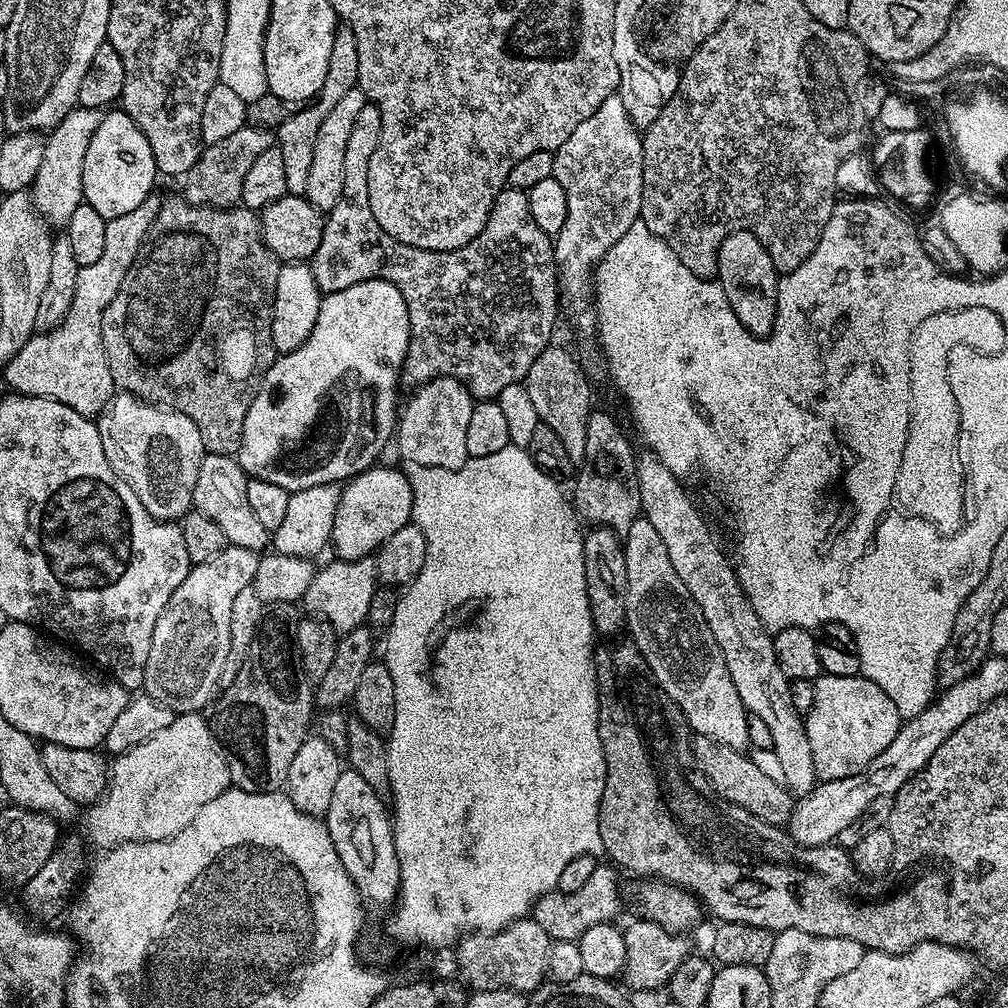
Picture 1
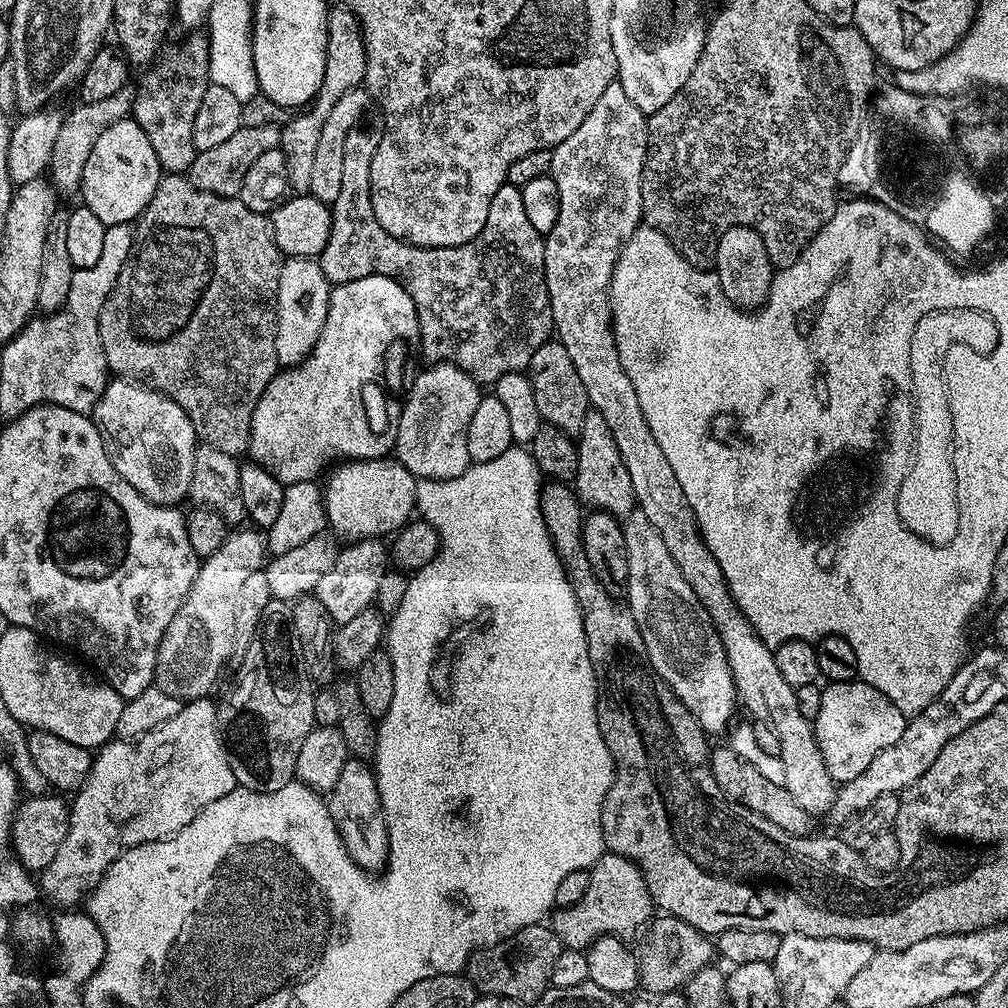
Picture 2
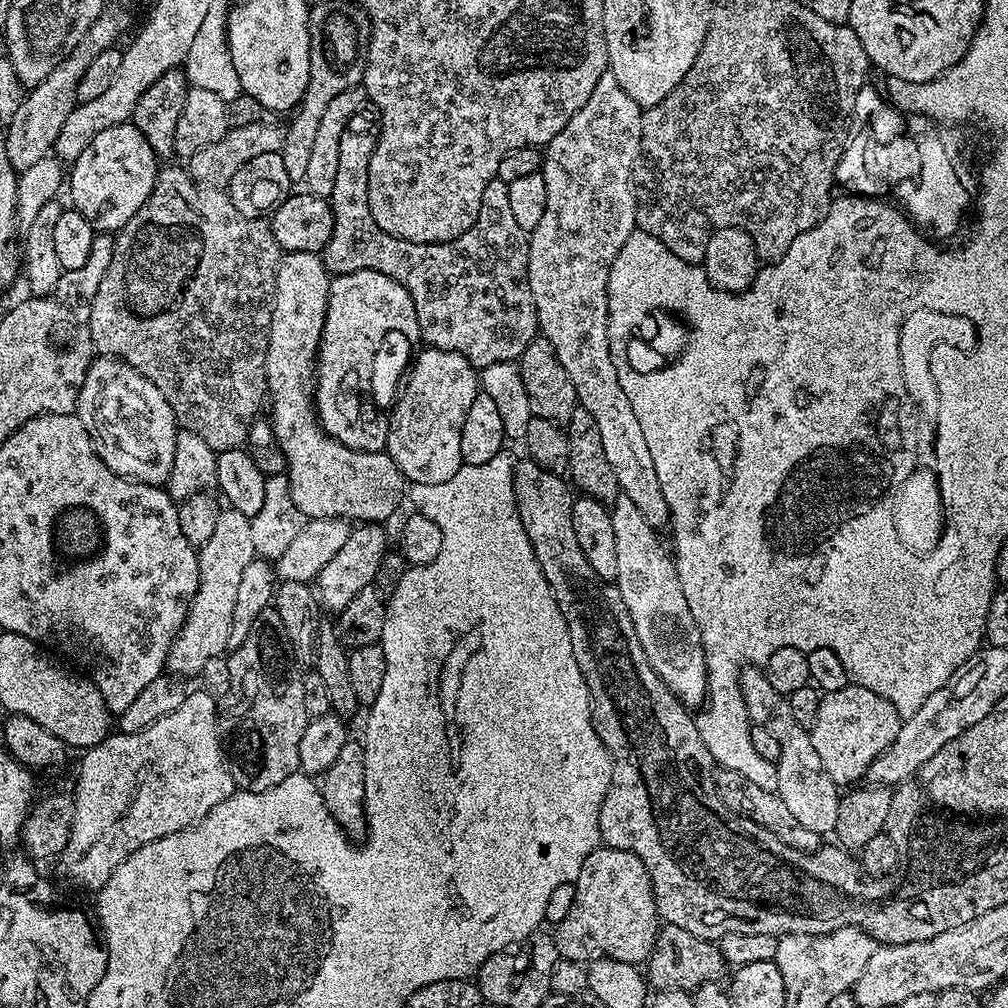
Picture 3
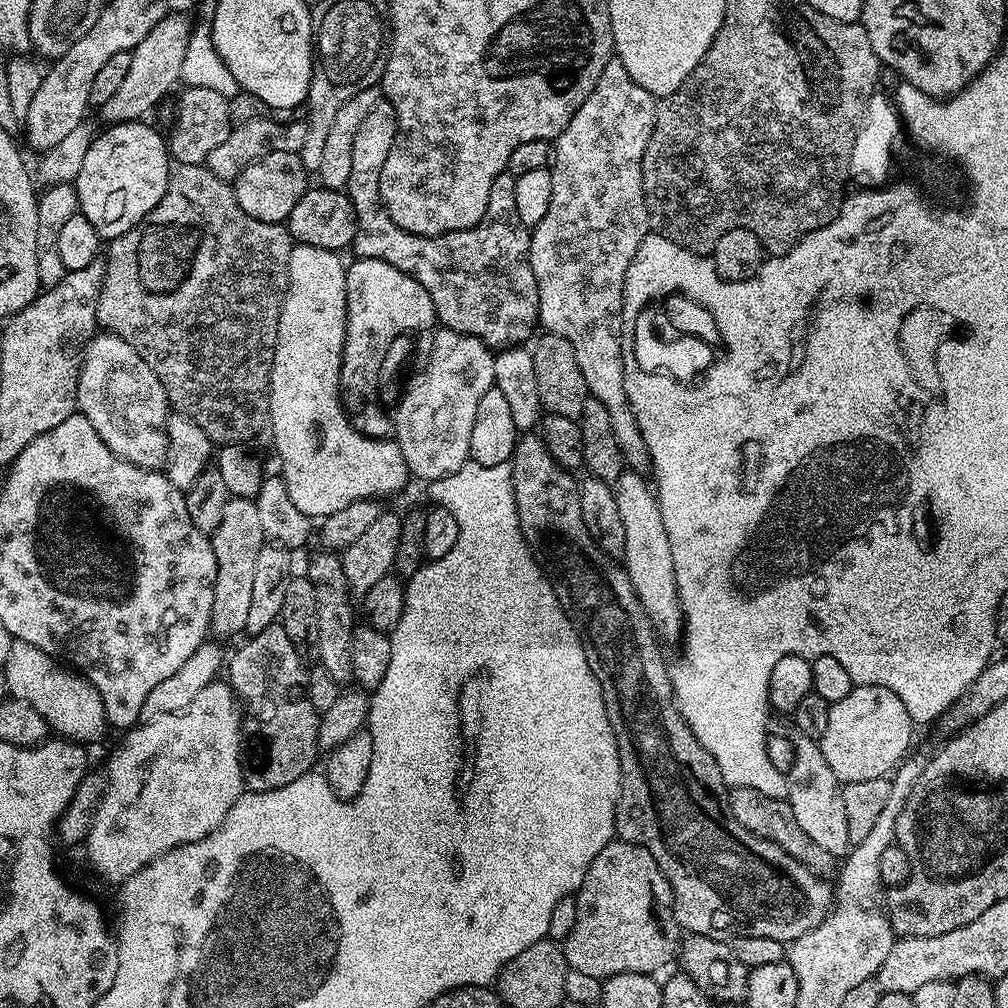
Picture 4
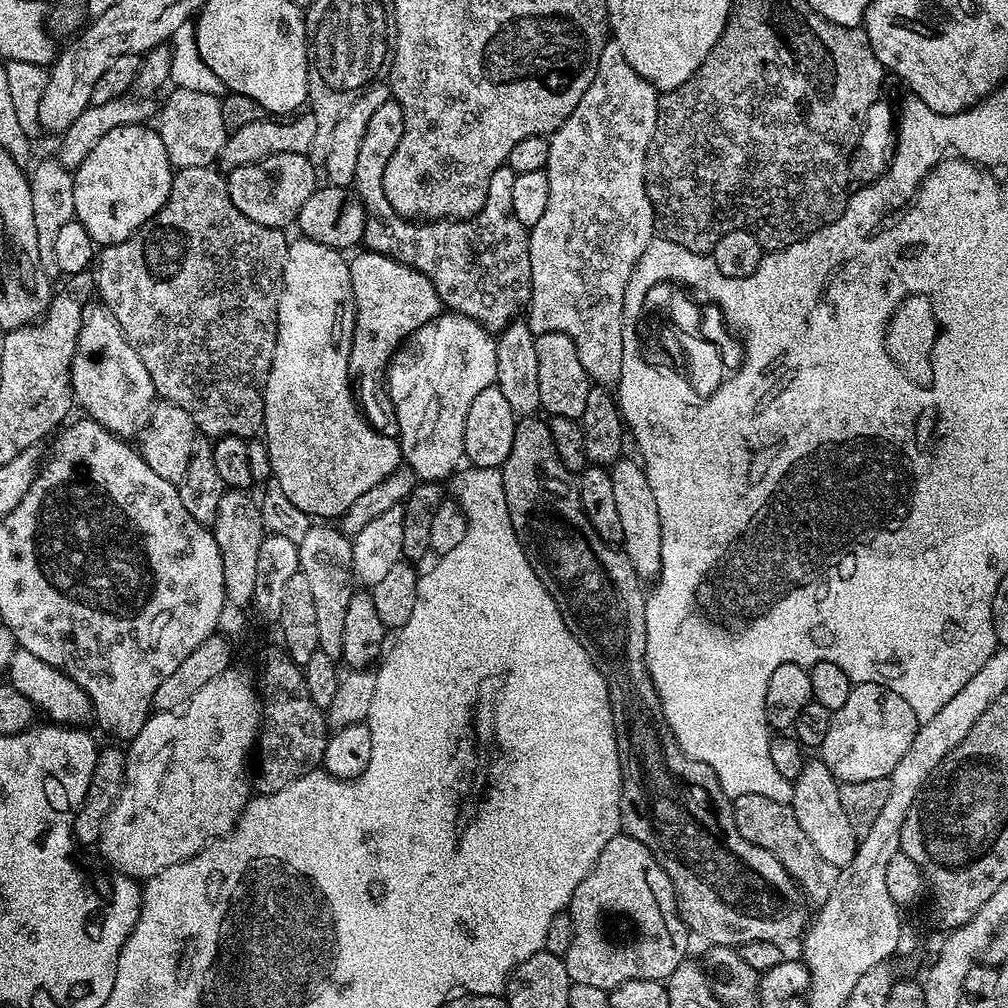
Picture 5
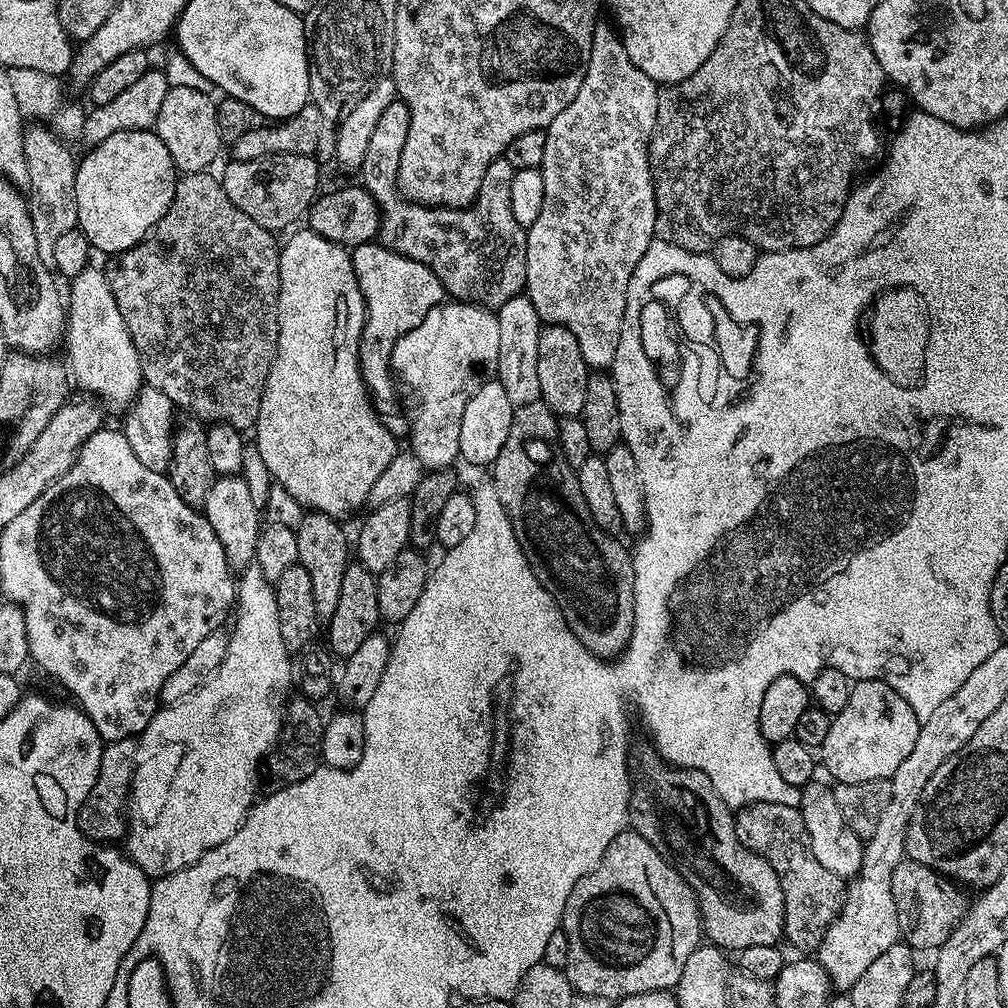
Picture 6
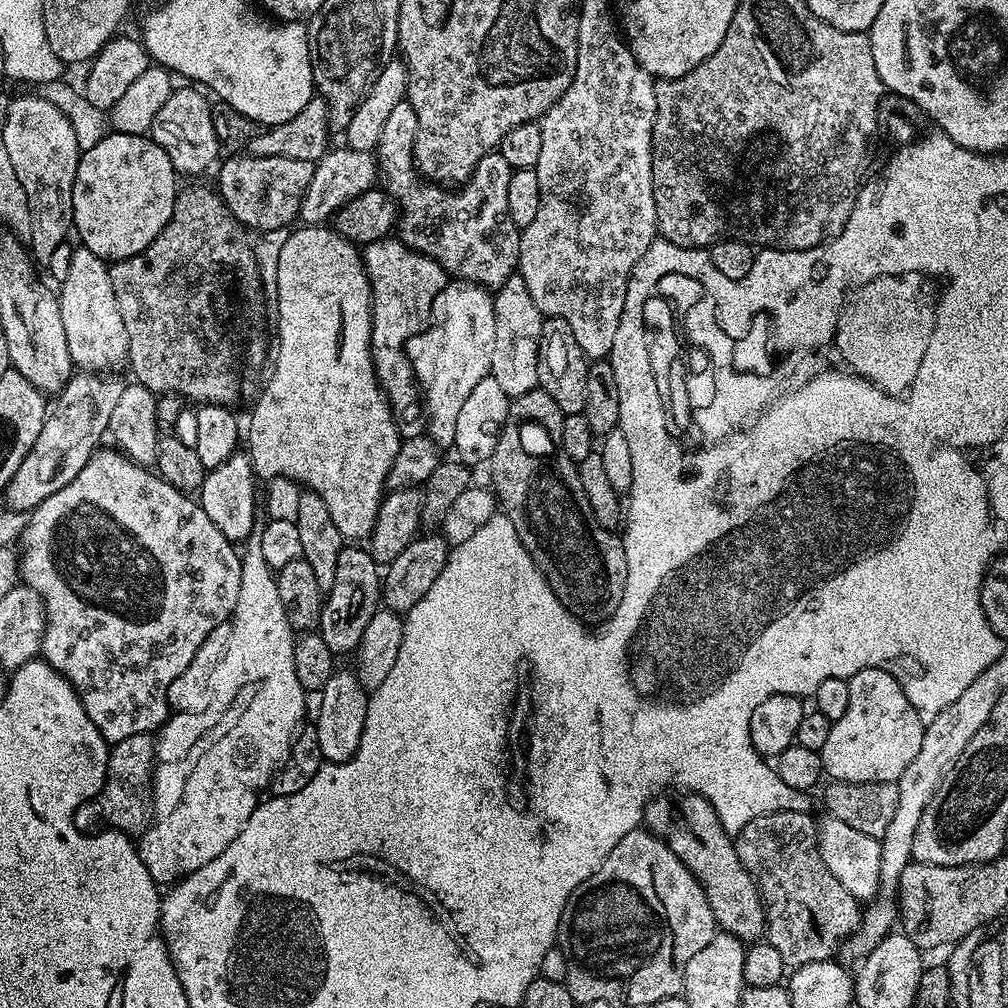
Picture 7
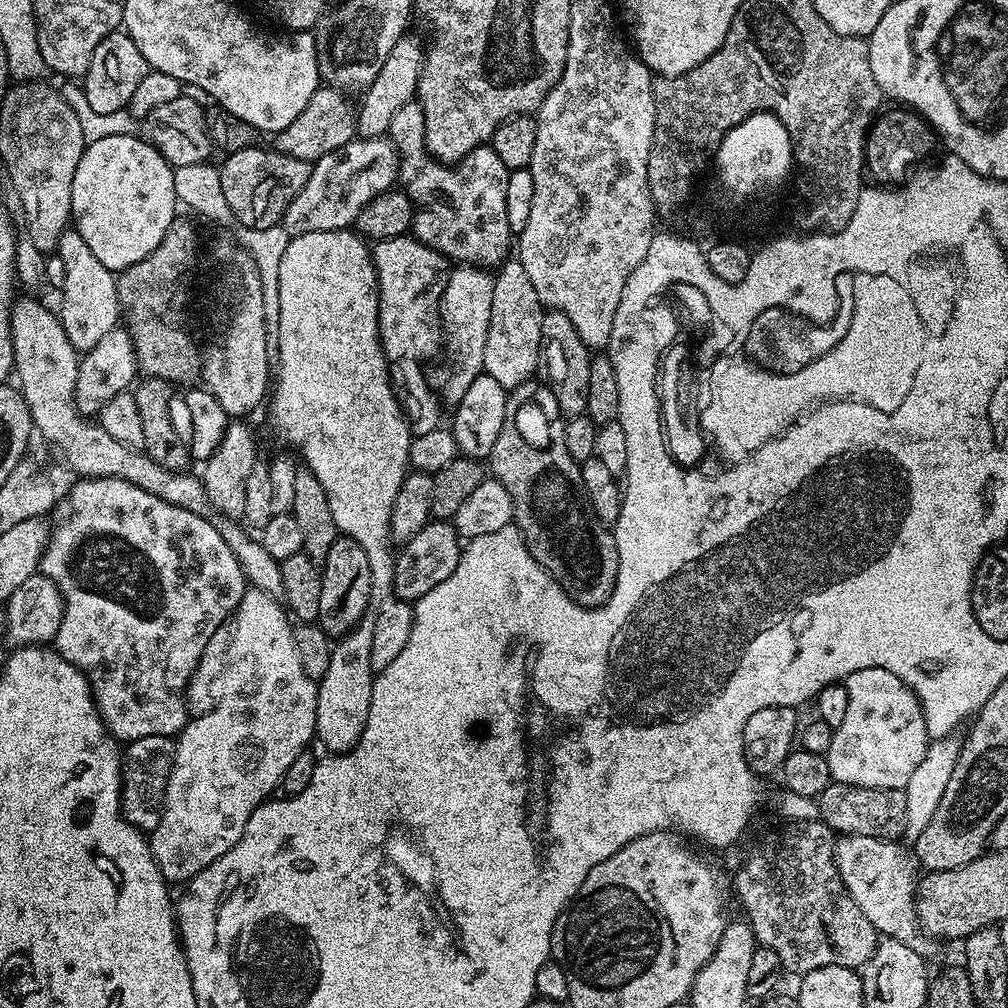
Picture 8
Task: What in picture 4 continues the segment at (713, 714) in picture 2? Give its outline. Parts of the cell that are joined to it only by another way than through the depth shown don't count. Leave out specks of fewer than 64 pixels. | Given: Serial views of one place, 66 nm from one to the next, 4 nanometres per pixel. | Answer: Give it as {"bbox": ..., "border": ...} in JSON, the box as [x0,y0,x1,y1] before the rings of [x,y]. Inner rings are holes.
{"bbox":[614,470,684,641],"border":[[[626,470],[614,485],[622,531],[626,534],[622,563],[657,637],[661,641],[679,641],[684,635],[684,611],[680,609],[680,591],[674,576],[674,554],[662,522],[659,499],[640,476],[639,471]]]}

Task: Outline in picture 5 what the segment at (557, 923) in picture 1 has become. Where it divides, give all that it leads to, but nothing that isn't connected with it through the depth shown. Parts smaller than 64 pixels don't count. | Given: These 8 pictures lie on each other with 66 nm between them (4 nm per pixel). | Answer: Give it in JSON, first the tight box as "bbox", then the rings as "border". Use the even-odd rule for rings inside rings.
{"bbox":[562,834,690,993],"border":[[[617,834],[606,842],[590,874],[578,882],[566,911],[572,918],[574,938],[570,942],[570,950],[566,950],[562,959],[568,978],[574,984],[598,986],[598,990],[609,993],[613,988],[635,980],[664,982],[689,955],[690,933],[680,916],[676,888],[666,870],[662,870],[658,858],[654,858],[654,854],[650,854],[650,850],[646,850],[646,846],[633,836]]]}

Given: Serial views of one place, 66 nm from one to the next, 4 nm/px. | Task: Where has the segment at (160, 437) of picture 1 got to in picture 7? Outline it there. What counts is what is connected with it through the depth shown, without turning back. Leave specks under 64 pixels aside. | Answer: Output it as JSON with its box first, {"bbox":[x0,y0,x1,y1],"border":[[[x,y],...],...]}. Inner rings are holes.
{"bbox":[58,246,128,374],"border":[[[76,246],[70,258],[70,271],[58,284],[62,326],[66,326],[66,346],[70,346],[72,363],[77,369],[101,374],[116,370],[128,358],[126,322],[122,322],[122,310],[118,310],[108,269],[109,265],[98,254]]]}

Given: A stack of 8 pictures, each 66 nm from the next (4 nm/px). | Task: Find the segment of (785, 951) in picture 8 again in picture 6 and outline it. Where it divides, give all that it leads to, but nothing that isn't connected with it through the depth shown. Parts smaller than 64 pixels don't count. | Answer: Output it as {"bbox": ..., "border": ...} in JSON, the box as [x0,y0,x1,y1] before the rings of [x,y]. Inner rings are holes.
{"bbox":[735,802,842,949],"border":[[[758,802],[747,804],[745,808],[735,813],[736,833],[738,842],[758,854],[770,864],[774,874],[778,874],[780,885],[784,891],[784,934],[783,939],[789,940],[796,948],[819,949],[826,930],[831,926],[832,920],[840,911],[842,903],[841,877],[830,874],[818,858],[814,858],[814,850],[810,846],[810,834],[806,834],[806,822],[802,818],[799,808],[782,806],[778,802]]]}

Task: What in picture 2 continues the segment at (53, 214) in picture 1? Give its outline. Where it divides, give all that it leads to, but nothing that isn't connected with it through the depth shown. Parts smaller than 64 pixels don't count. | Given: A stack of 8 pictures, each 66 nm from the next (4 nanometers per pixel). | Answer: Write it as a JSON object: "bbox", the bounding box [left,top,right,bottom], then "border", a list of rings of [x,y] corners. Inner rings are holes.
{"bbox":[50,87,134,193],"border":[[[131,87],[118,90],[118,94],[110,94],[110,98],[101,98],[98,102],[80,102],[77,108],[65,115],[62,130],[58,130],[58,139],[54,142],[54,154],[50,165],[50,179],[57,189],[65,188],[75,193],[80,186],[82,170],[86,170],[86,158],[90,158],[90,150],[94,150],[94,142],[98,142],[98,134],[114,122],[129,119],[134,92]]]}

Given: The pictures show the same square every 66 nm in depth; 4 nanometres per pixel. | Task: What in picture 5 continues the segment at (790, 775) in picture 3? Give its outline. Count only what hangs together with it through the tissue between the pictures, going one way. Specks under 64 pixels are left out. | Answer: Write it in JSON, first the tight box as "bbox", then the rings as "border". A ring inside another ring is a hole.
{"bbox":[792,758,858,869],"border":[[[819,758],[809,759],[802,766],[802,774],[792,781],[792,802],[794,814],[798,818],[798,826],[806,830],[806,838],[814,842],[814,850],[830,862],[836,869],[845,868],[854,858],[858,837],[854,826],[850,826],[850,818],[842,811],[842,802],[838,799],[840,784],[835,774],[824,765]]]}

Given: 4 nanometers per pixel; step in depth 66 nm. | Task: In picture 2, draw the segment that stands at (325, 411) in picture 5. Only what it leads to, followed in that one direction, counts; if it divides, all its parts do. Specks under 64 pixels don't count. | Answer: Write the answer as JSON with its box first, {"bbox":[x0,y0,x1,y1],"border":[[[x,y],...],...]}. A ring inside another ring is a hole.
{"bbox":[276,256,417,542],"border":[[[293,256],[280,265],[276,295],[276,362],[280,366],[301,364],[314,350],[328,313],[330,285],[319,263],[307,256]],[[350,460],[333,468],[336,469],[328,485],[323,485],[322,495],[327,523],[337,537],[345,536],[348,542],[388,538],[413,519],[417,511],[417,477],[401,466],[399,460]]]}

